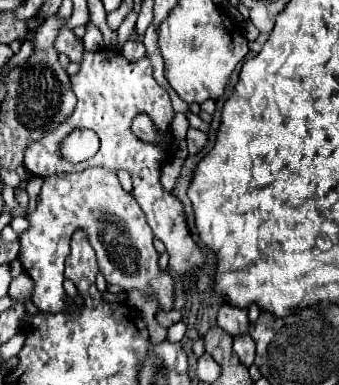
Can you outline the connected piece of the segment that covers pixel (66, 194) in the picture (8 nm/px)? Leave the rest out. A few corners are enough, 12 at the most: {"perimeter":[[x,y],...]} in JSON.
{"perimeter":[[115,171],[45,177],[19,237],[39,311],[67,309],[87,233],[109,285],[173,307],[153,231]]}

